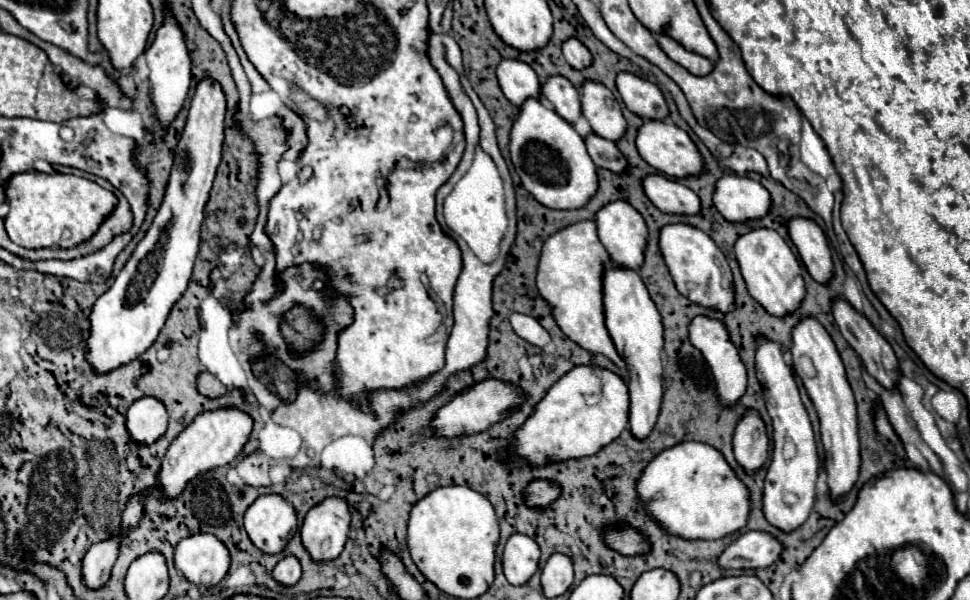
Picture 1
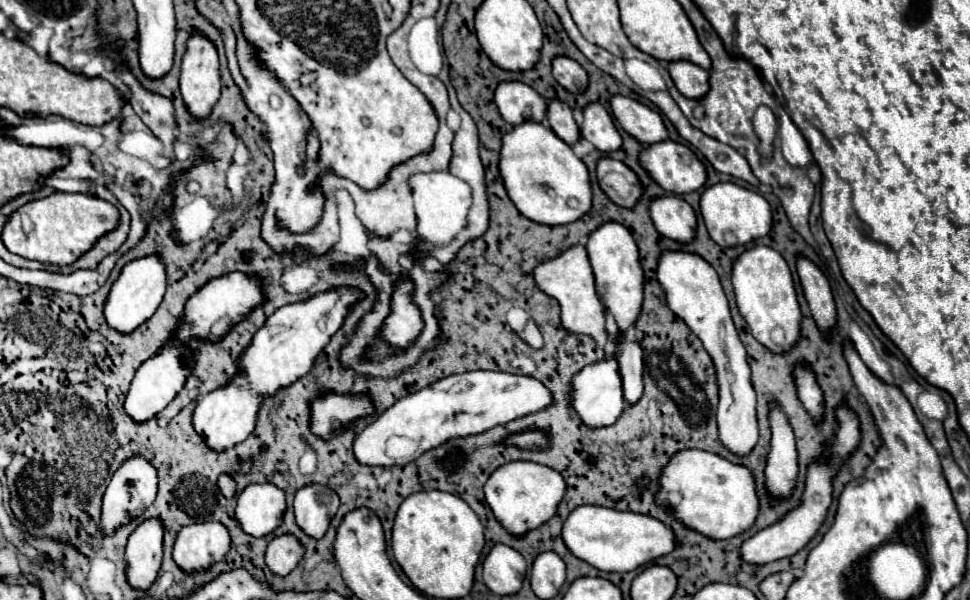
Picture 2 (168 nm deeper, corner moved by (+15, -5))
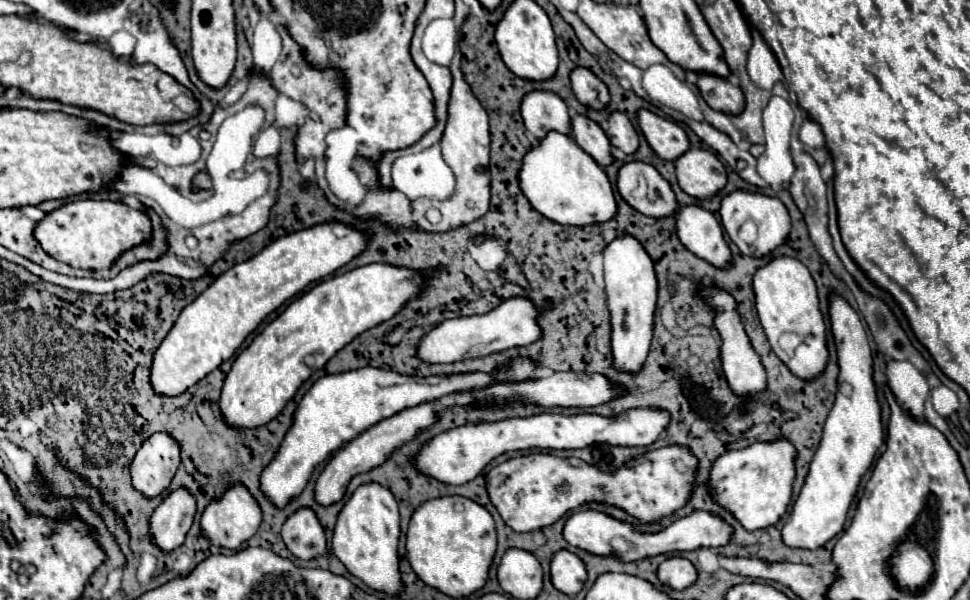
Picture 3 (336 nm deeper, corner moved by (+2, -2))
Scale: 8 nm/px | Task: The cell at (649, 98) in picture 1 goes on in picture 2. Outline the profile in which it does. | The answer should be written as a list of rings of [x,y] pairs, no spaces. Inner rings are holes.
[[[613,96],[611,110],[621,128],[631,134],[637,142],[651,146],[669,140],[661,116],[649,106],[643,106],[627,96]]]

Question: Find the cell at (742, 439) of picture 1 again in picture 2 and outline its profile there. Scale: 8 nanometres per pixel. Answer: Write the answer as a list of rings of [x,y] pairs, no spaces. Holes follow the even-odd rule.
[[[663,252],[659,258],[657,280],[665,290],[669,308],[699,336],[707,354],[713,358],[719,384],[719,438],[733,454],[749,454],[757,444],[757,394],[751,384],[751,370],[747,362],[747,352],[737,336],[731,322],[729,304],[721,288],[719,276],[697,254],[689,252]]]

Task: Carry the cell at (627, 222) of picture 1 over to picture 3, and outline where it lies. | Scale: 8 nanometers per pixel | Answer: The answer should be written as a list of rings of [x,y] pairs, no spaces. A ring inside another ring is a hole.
[[[634,235],[616,237],[602,251],[604,255],[604,281],[606,281],[606,307],[612,323],[612,355],[614,369],[624,373],[638,373],[646,361],[650,341],[654,335],[654,313],[658,301],[658,279],[654,263],[642,243]]]

